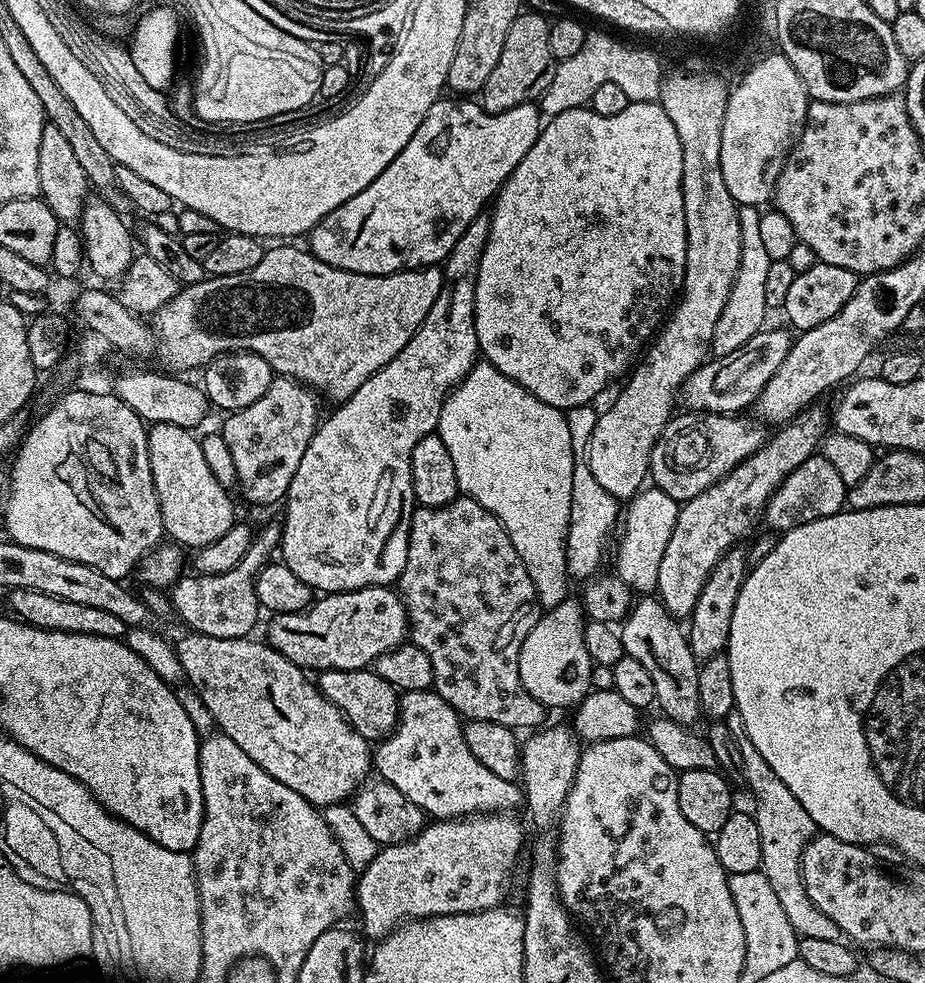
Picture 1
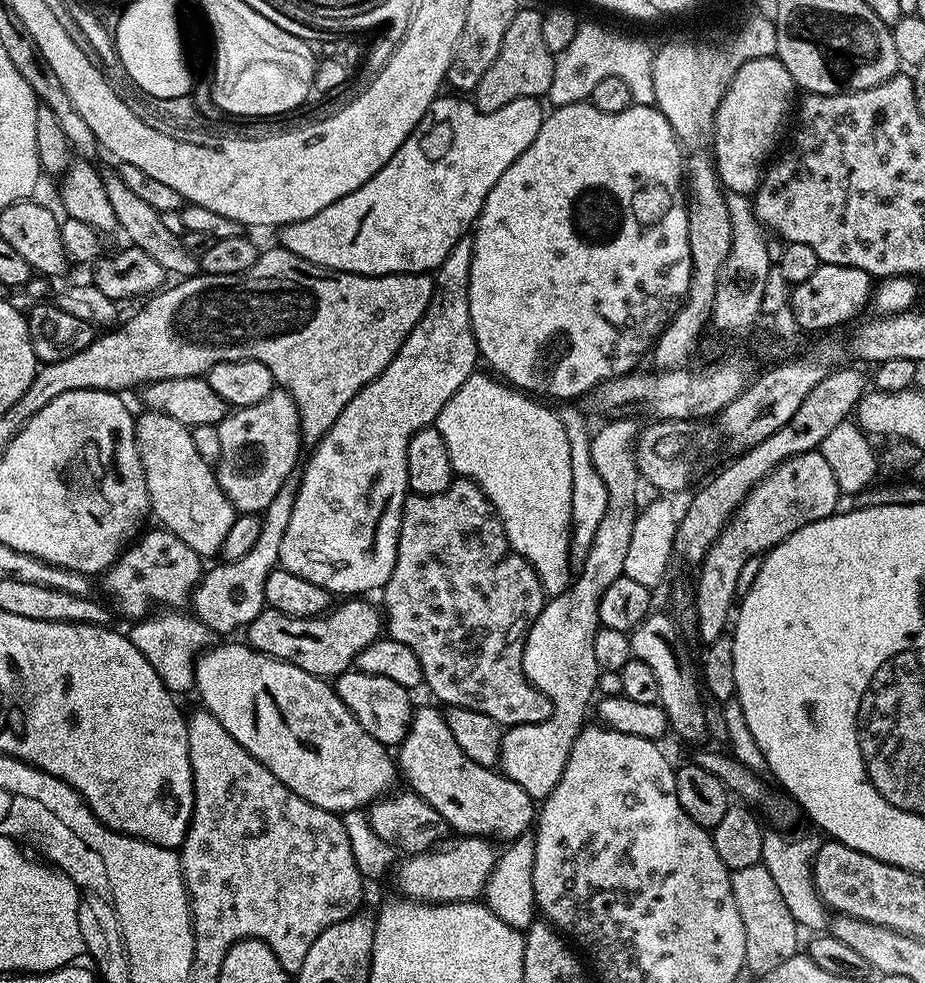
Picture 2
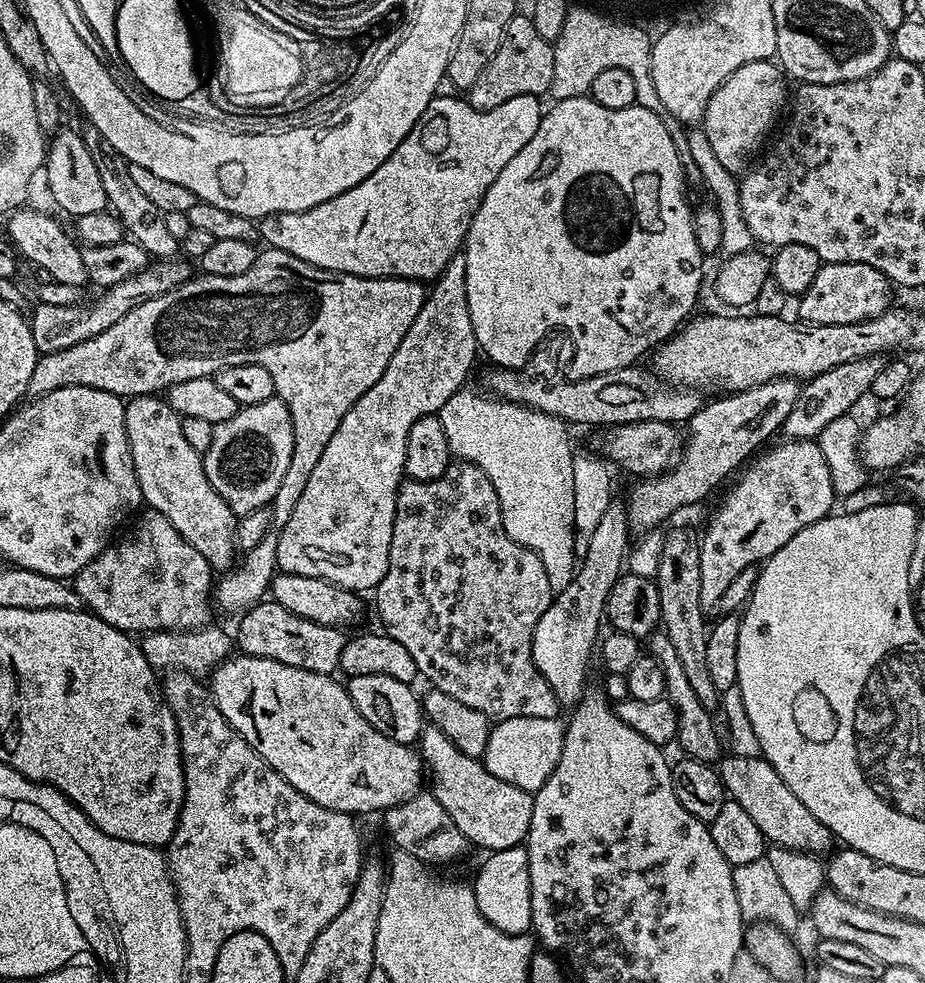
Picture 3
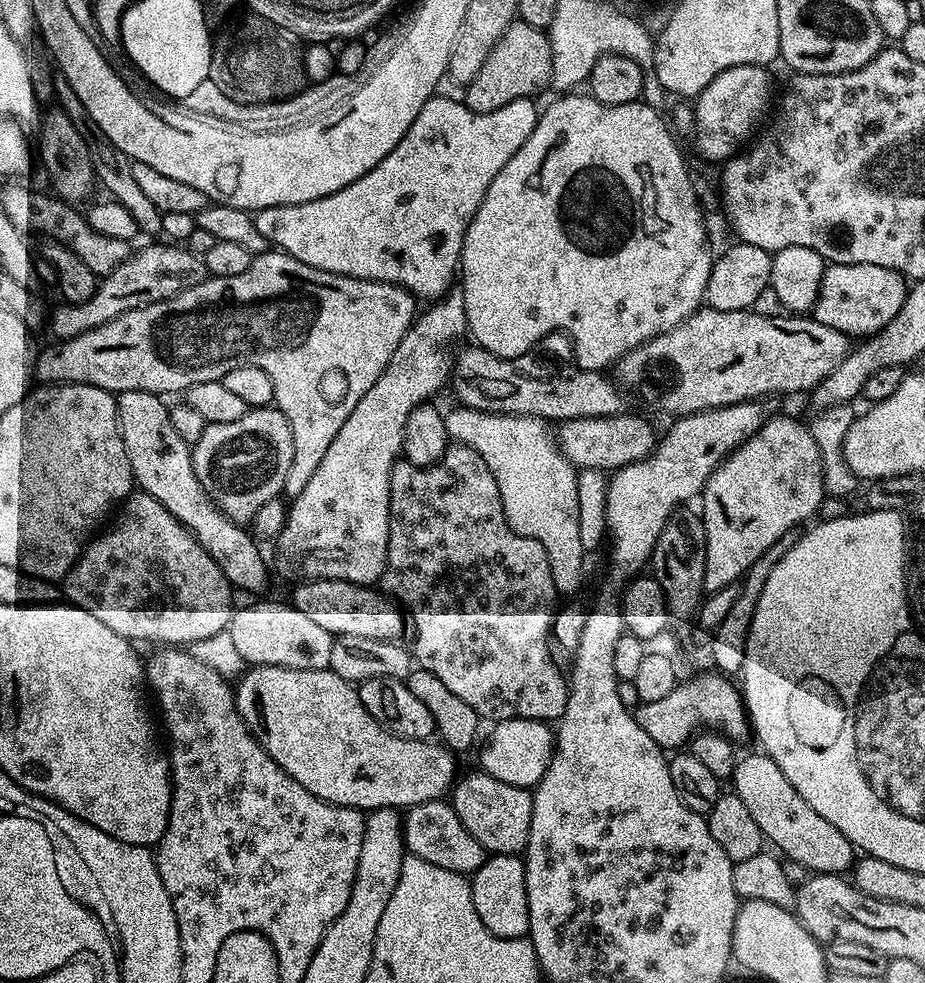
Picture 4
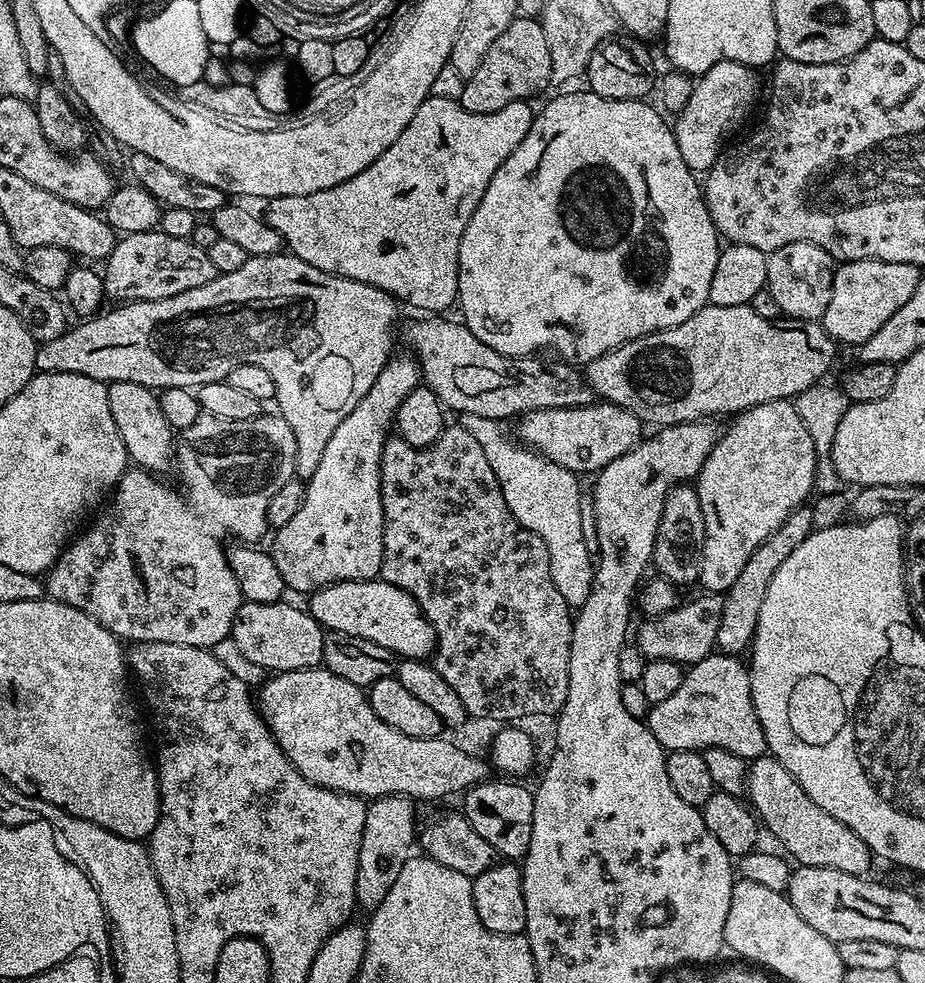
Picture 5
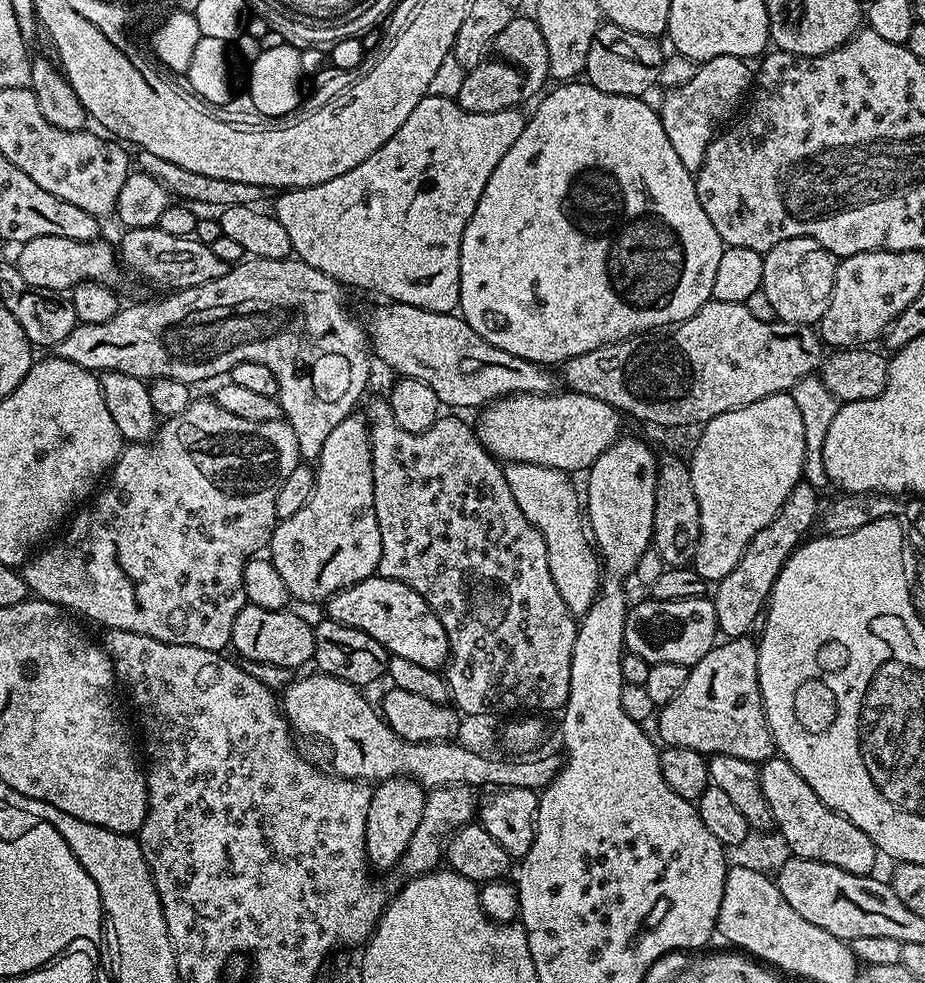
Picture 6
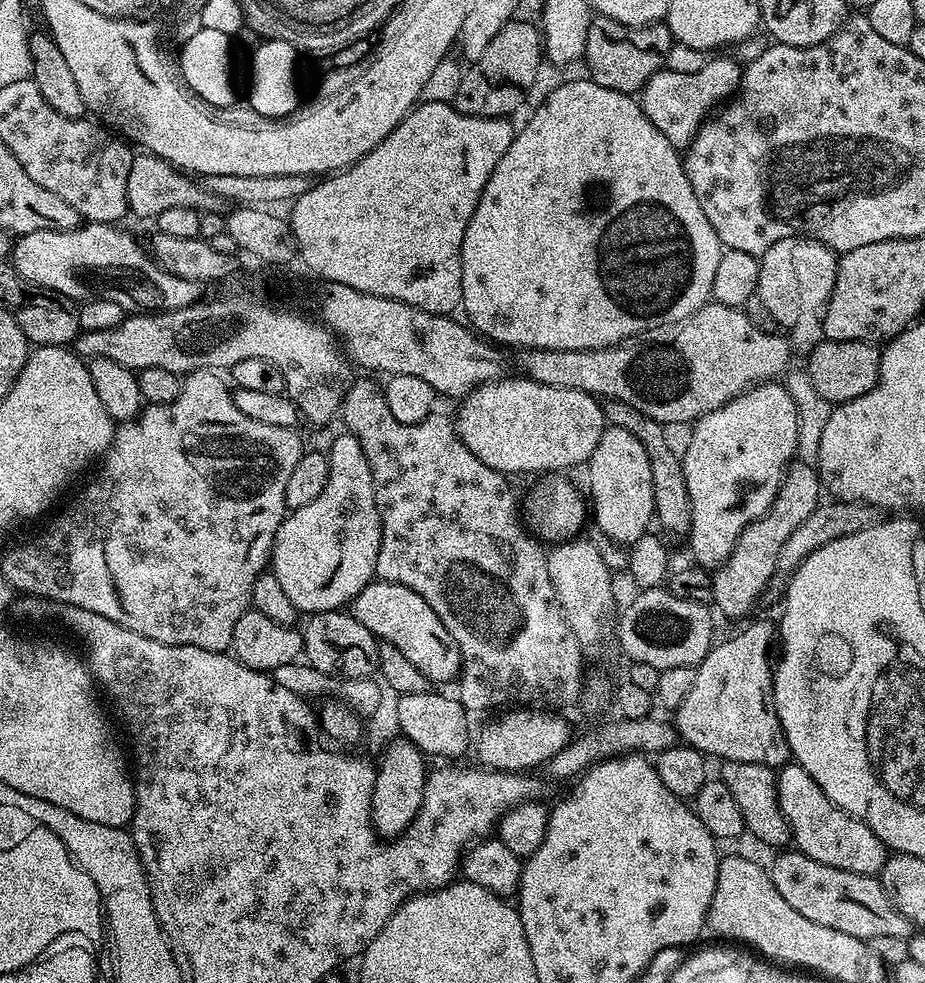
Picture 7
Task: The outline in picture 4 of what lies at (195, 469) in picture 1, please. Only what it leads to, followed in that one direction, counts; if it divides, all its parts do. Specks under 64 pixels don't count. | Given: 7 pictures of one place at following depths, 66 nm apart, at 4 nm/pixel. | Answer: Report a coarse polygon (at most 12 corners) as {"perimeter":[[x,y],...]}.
{"perimeter":[[126,390],[116,417],[133,481],[193,532],[233,589],[270,564],[208,497],[157,393]]}

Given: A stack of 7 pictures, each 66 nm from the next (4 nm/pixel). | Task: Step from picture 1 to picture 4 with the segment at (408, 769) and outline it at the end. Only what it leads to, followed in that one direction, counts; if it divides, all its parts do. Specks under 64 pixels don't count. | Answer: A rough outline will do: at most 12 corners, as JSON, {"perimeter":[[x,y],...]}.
{"perimeter":[[482,770],[450,803],[488,854],[528,847],[532,792]]}

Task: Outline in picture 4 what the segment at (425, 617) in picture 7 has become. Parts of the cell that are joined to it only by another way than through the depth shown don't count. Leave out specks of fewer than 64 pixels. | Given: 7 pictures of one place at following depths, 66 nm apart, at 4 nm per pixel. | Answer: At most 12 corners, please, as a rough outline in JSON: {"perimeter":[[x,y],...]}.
{"perimeter":[[305,580],[292,607],[333,638],[399,641],[405,613],[383,591]]}

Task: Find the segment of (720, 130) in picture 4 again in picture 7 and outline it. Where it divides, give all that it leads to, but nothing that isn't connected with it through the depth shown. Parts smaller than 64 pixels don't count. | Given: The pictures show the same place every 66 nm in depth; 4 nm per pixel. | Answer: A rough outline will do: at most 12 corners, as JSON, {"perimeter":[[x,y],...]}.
{"perimeter":[[724,55],[694,74],[665,66],[638,93],[646,118],[687,149],[740,87]]}

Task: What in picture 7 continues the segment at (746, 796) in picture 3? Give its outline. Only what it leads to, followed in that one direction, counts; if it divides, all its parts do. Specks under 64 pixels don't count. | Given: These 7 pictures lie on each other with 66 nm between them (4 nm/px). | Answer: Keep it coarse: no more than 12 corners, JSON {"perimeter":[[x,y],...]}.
{"perimeter":[[801,764],[776,772],[795,851],[879,877],[890,849]]}

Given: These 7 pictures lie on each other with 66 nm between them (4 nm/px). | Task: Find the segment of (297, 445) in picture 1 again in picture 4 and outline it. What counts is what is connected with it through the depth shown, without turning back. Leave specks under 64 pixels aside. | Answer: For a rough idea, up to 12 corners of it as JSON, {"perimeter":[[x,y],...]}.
{"perimeter":[[275,406],[205,423],[194,474],[236,524],[284,491],[294,438]]}

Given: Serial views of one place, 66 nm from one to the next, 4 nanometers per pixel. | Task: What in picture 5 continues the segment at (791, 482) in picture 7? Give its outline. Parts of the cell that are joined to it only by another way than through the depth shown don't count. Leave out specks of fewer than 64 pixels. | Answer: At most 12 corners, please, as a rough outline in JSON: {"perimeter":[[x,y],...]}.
{"perimeter":[[795,508],[742,566],[723,597],[715,645],[740,656],[778,566],[814,530]]}

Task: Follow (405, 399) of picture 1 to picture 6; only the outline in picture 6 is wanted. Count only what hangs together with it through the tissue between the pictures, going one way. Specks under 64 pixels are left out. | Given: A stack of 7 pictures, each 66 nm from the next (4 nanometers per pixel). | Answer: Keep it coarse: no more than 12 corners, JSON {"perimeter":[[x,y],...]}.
{"perimeter":[[363,415],[338,422],[306,506],[277,523],[293,601],[377,575],[382,534]]}

